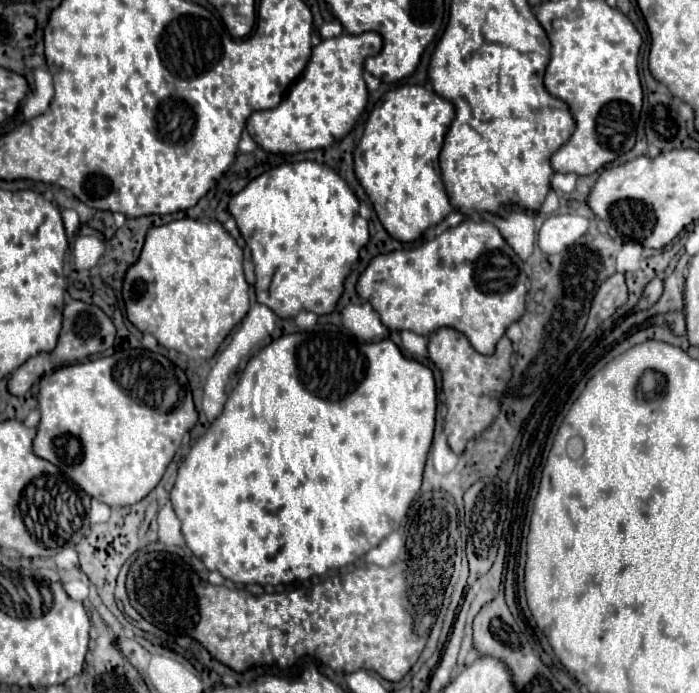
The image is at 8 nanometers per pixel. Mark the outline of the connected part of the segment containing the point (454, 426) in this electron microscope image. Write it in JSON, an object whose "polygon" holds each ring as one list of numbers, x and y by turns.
{"polygon":[[440,328,428,338,428,356,442,372,442,390,446,394,446,436,452,452,462,454,466,444,484,432,500,414,502,394,512,378,512,342,504,336,492,356,478,354,468,338,454,328]]}

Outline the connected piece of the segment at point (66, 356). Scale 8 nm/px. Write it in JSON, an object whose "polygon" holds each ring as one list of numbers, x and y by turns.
{"polygon":[[72,300,70,304,66,304,64,308,64,322,62,322,62,332,58,338,58,346,52,352,52,362,56,366,66,366,66,364,74,364,74,362,82,362,92,354,104,352,106,348,112,346,116,336,116,328,112,324,112,320,98,308,80,300]]}

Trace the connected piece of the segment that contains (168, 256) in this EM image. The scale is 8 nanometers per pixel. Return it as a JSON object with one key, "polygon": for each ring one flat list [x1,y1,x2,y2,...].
{"polygon":[[184,218,152,228,146,236,140,260,126,272,122,296,128,320,140,332,150,332,160,342,160,346,186,354,194,360,212,358,230,330,240,324,250,310,248,282,242,270,242,250,216,220]]}

